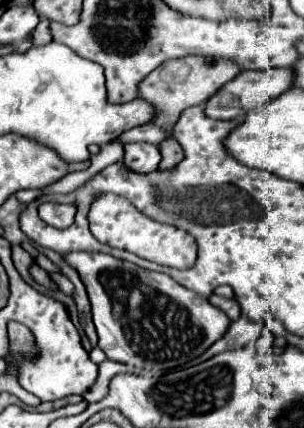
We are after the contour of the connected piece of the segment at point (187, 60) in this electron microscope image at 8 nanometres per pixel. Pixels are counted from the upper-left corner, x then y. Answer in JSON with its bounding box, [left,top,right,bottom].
[139,57,241,139]

